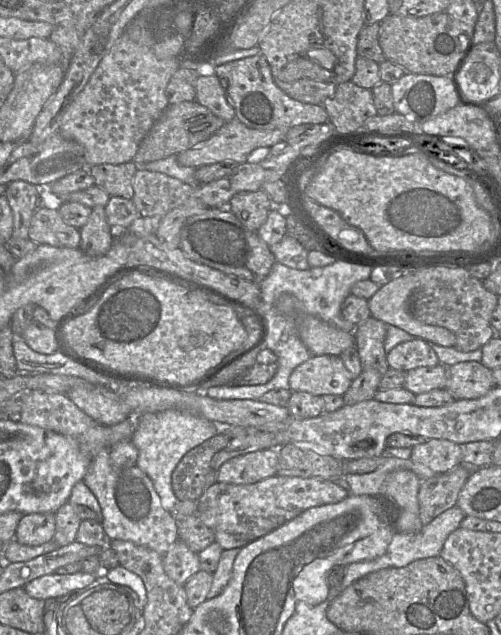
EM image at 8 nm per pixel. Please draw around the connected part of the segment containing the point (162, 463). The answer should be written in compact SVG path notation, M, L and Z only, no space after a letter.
M181 410L135 415L132 443L138 449L136 467L146 474L161 499L162 507L171 512L178 503L172 489L172 473L183 456L219 433L219 426L201 416Z

